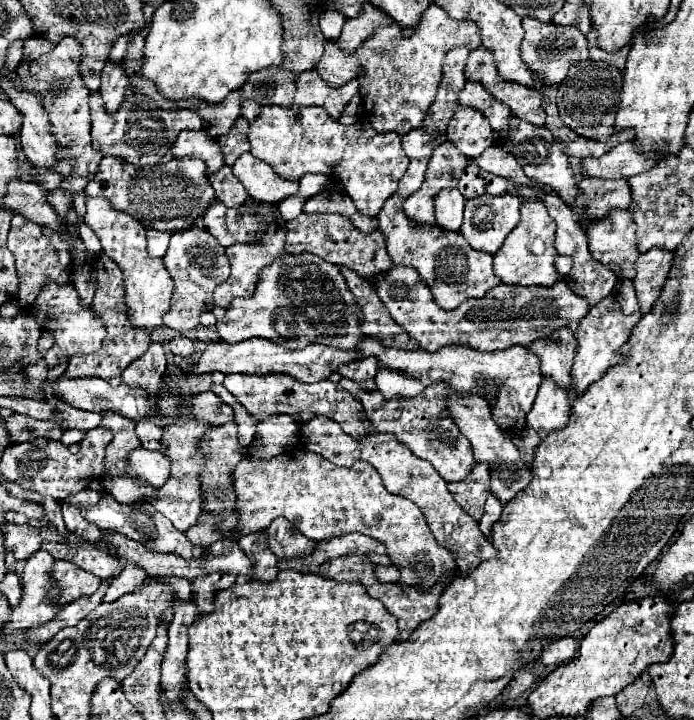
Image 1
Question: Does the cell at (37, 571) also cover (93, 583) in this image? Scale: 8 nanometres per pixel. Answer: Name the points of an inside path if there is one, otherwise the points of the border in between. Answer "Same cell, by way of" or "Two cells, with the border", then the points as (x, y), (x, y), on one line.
Two cells, with the border (55, 560), (49, 572), (51, 580), (53, 580), (53, 586), (51, 586), (47, 596), (59, 608)

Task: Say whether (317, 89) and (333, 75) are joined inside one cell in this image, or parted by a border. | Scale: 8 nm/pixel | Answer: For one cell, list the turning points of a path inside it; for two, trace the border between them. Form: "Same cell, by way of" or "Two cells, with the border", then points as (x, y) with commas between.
Two cells, with the border (315, 70), (318, 72), (318, 75), (320, 75), (320, 77), (330, 87), (335, 88), (343, 87), (344, 85), (350, 84), (350, 81), (359, 78)

